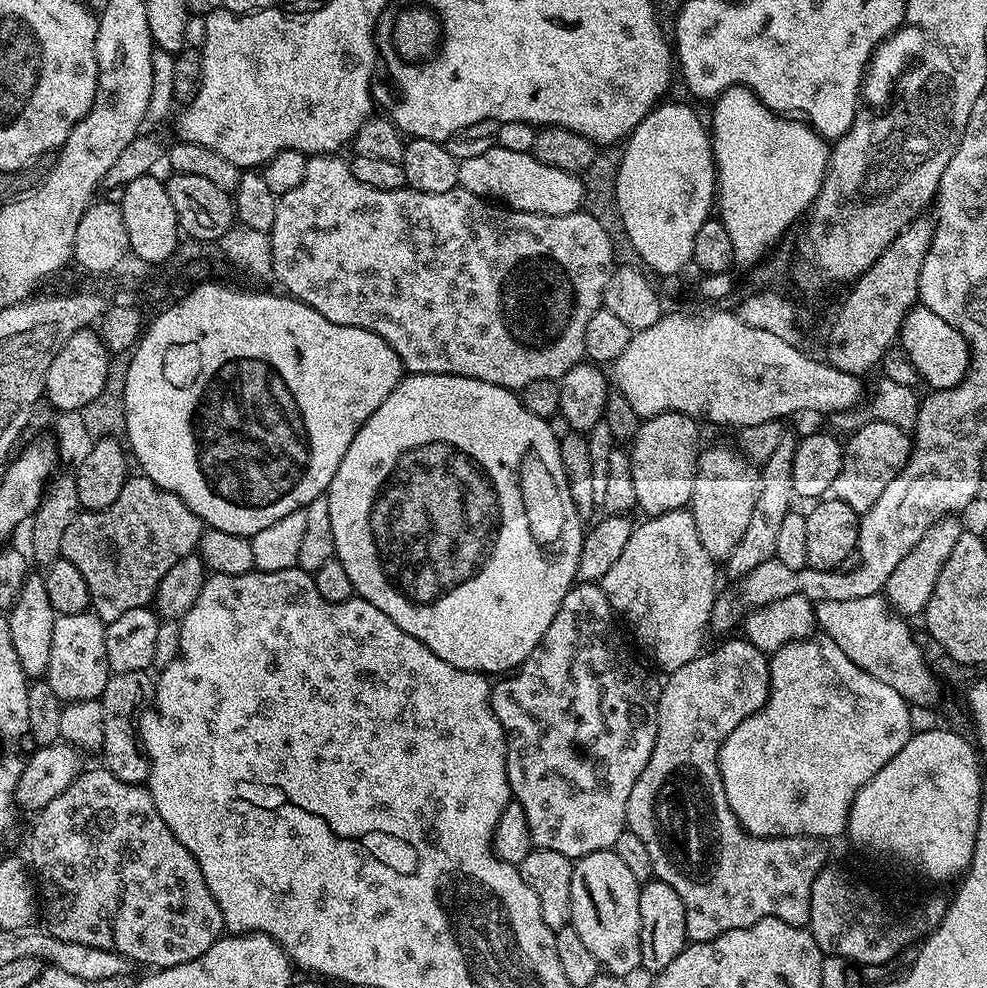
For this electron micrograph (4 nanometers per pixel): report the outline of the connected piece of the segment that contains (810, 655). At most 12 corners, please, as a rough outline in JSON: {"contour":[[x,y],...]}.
{"contour":[[823,634],[720,748],[741,828],[832,824],[913,709]]}

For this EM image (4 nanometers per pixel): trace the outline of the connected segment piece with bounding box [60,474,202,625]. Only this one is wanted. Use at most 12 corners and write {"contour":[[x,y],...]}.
{"contour":[[132,474],[60,555],[107,625],[200,547],[182,498]]}

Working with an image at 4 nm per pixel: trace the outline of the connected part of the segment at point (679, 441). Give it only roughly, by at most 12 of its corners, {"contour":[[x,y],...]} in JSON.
{"contour":[[681,412],[647,417],[630,444],[639,511],[691,501],[699,427]]}

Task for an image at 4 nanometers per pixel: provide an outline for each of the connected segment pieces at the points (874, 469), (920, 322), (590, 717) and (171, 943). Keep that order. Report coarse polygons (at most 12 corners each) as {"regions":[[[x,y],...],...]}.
{"regions":[[[873,418],[846,440],[835,499],[867,514],[914,451]],[[929,308],[907,312],[898,347],[929,389],[958,386],[967,338]],[[577,582],[491,685],[537,848],[615,849],[662,684]],[[81,771],[30,838],[53,931],[152,970],[225,931],[147,787]]]}

